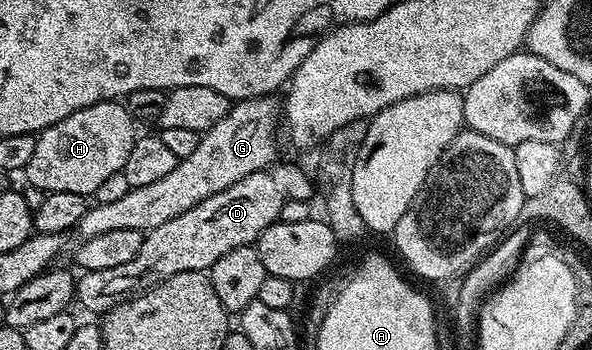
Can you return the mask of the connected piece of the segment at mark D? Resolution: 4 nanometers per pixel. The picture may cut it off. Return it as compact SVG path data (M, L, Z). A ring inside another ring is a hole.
M267 165L240 183L232 183L224 191L196 203L192 211L160 223L160 227L149 230L136 251L136 259L124 263L124 267L112 267L108 271L83 272L76 281L76 301L90 313L104 315L118 306L119 299L129 299L161 281L167 281L180 271L209 271L216 259L236 251L236 247L254 245L258 236L273 221L281 218L284 203L289 201L310 201L316 193L311 174L306 174L298 165Z

